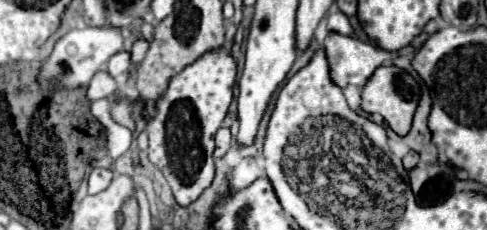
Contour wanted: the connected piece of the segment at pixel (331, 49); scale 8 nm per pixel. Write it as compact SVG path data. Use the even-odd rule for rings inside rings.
M330 32L324 38L322 46L330 64L332 82L340 88L348 84L364 86L378 66L392 62L396 56L415 52L411 46L399 50L396 54L380 52L380 48L368 42L356 40L352 36L342 36L338 32Z

